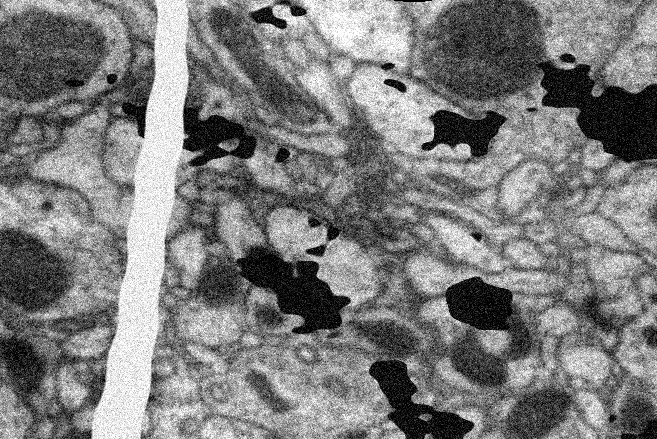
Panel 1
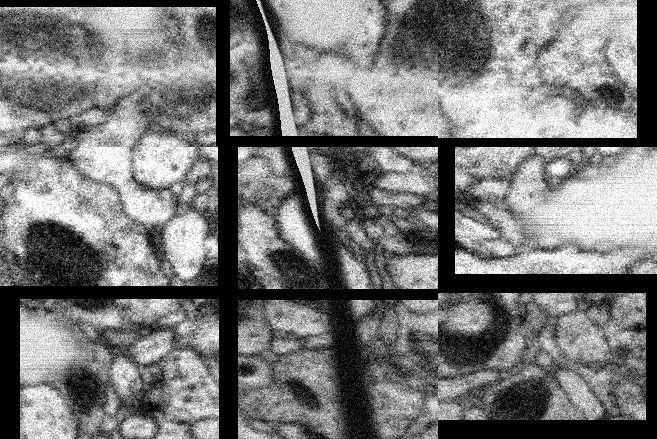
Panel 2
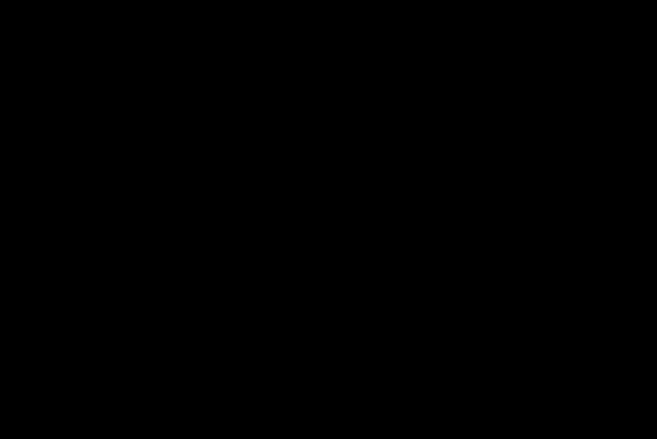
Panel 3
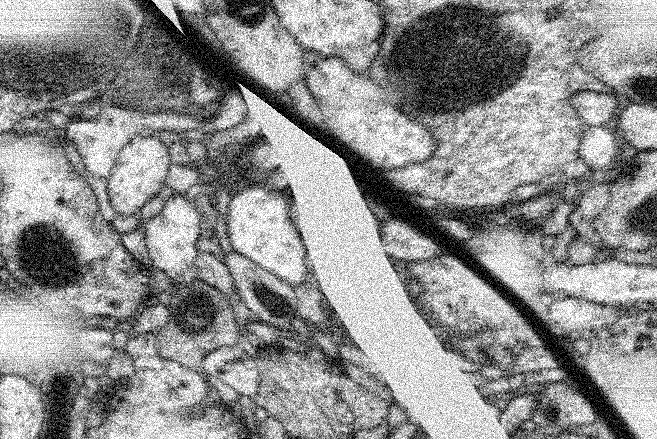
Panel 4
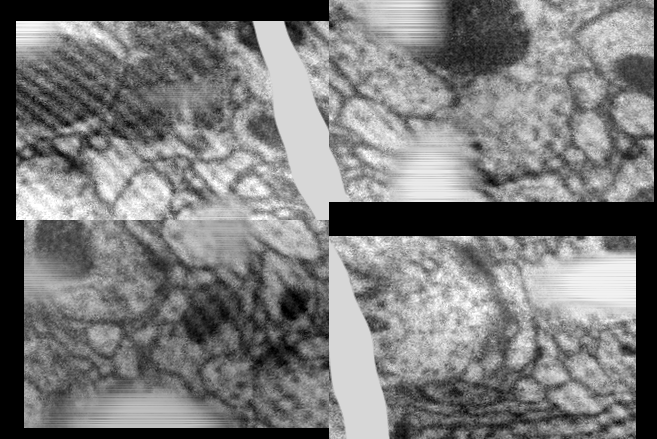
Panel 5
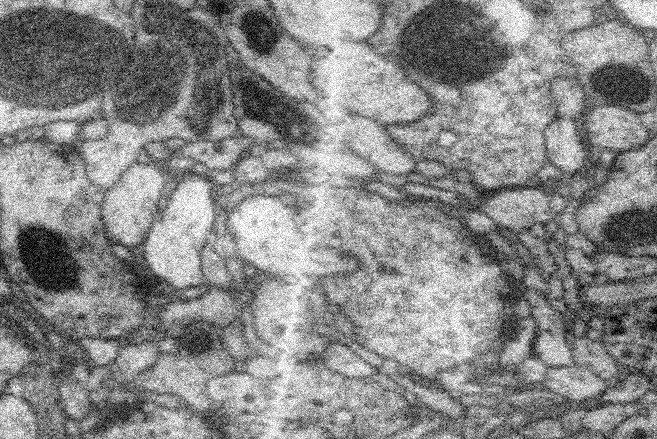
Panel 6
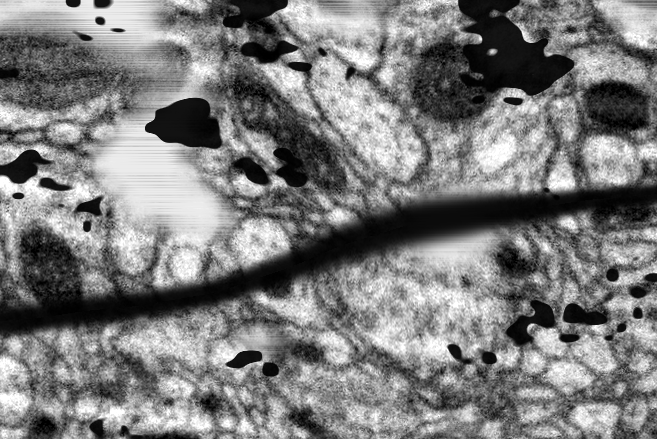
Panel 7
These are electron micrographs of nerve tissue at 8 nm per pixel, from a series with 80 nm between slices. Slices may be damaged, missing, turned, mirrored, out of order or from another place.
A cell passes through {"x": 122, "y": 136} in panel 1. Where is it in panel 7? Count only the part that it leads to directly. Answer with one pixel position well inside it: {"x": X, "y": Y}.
{"x": 135, "y": 224}

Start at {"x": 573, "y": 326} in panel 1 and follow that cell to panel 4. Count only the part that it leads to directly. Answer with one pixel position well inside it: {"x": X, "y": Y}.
{"x": 572, "y": 317}

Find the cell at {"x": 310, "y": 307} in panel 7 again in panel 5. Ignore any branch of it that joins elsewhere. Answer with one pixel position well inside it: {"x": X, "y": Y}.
{"x": 290, "y": 291}

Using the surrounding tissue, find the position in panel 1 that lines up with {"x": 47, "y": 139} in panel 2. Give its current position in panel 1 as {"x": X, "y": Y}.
{"x": 27, "y": 131}

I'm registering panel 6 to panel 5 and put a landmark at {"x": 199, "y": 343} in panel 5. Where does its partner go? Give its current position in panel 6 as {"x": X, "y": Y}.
{"x": 195, "y": 359}

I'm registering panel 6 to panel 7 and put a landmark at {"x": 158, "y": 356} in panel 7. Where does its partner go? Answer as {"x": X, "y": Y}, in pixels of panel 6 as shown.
{"x": 162, "y": 397}

